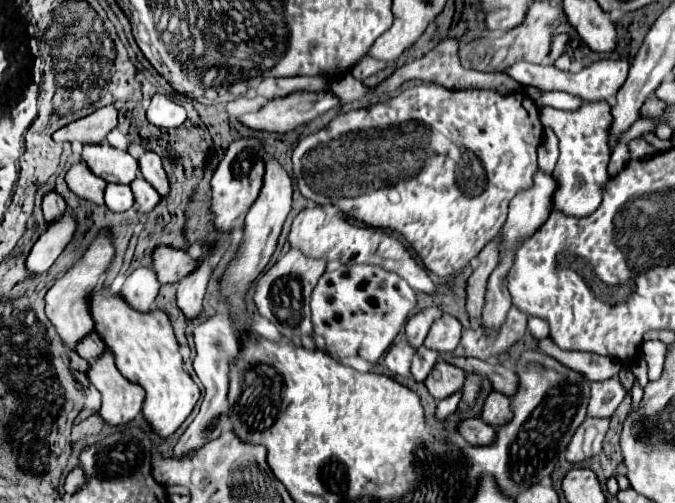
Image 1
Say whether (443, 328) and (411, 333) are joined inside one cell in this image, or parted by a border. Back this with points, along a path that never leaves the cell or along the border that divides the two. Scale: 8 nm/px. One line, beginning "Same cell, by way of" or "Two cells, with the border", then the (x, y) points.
Two cells, with the border (424, 344), (426, 337), (428, 336), (430, 329), (432, 328), (432, 325), (438, 319), (441, 319), (445, 314)

